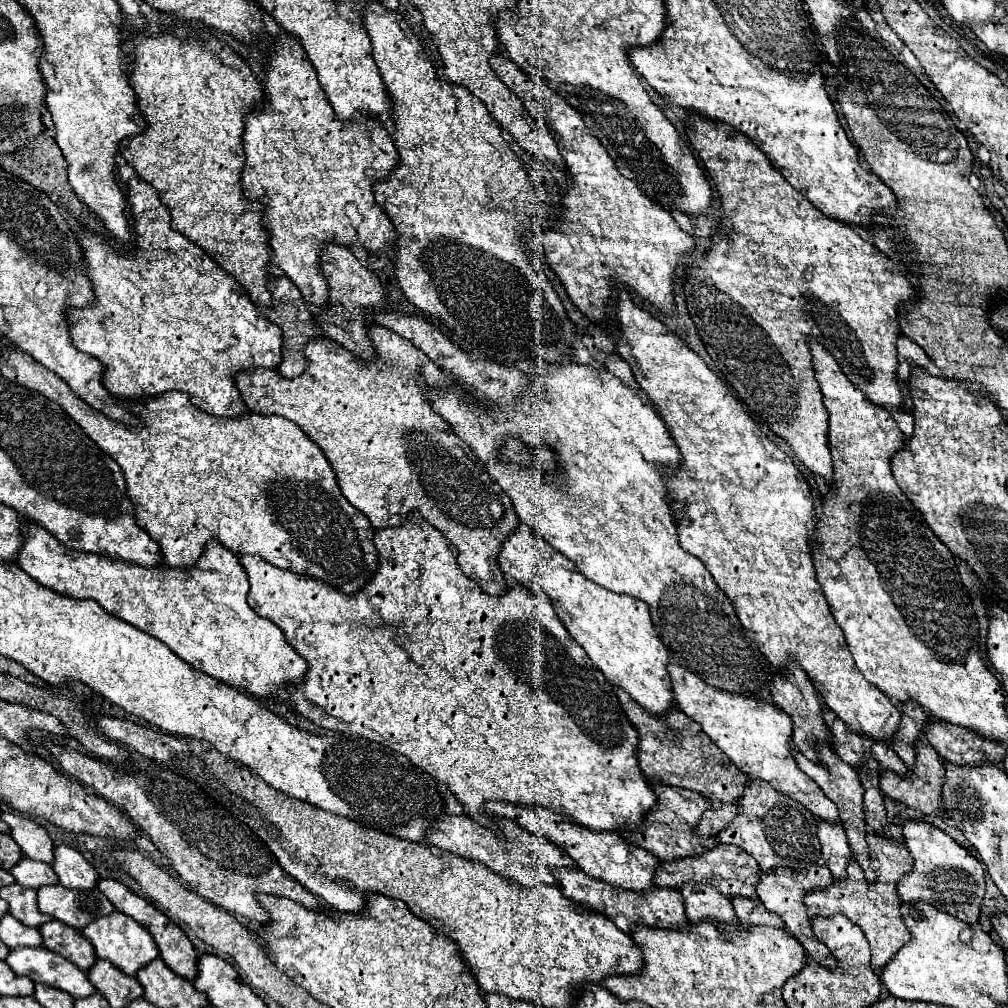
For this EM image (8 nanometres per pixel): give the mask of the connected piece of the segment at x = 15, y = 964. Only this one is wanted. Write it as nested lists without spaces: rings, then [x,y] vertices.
[[[14,948],[8,956],[8,966],[18,976],[28,976],[34,982],[54,986],[68,992],[72,998],[86,998],[96,992],[88,976],[70,960],[60,954],[50,952],[48,948]]]

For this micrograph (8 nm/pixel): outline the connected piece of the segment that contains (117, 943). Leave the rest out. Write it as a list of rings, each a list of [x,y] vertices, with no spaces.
[[[118,910],[106,918],[94,920],[92,924],[88,924],[82,930],[82,934],[92,942],[98,958],[112,962],[116,968],[120,968],[128,976],[136,976],[136,972],[140,968],[144,968],[146,964],[150,964],[152,960],[156,960],[160,956],[160,950],[158,950],[156,942],[152,940],[150,932],[142,924],[138,924],[134,918],[130,918]]]

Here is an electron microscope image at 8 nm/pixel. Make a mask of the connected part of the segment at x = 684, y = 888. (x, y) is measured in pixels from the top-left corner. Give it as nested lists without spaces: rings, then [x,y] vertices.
[[[682,884],[680,894],[684,898],[684,908],[688,920],[704,920],[704,918],[714,918],[726,924],[734,924],[734,908],[732,902],[722,896],[716,888],[710,888],[708,884]]]

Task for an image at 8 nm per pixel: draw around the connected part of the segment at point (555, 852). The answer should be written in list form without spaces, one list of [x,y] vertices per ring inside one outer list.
[[[466,814],[444,816],[440,824],[434,824],[434,832],[430,832],[428,844],[434,844],[442,850],[458,854],[466,860],[482,862],[496,874],[510,878],[522,886],[530,886],[530,876],[532,876],[532,882],[536,882],[536,884],[556,884],[558,886],[558,880],[550,872],[550,868],[556,868],[556,866],[576,868],[574,860],[570,856],[566,856],[566,852],[562,852],[562,848],[548,842],[546,836],[538,836],[534,832],[530,834],[530,832],[522,830],[514,820],[508,820],[508,818],[502,818],[502,820],[498,818],[496,824],[502,824],[502,838],[496,836],[496,832],[492,828],[482,826],[480,822],[476,822],[474,818],[470,818]]]

